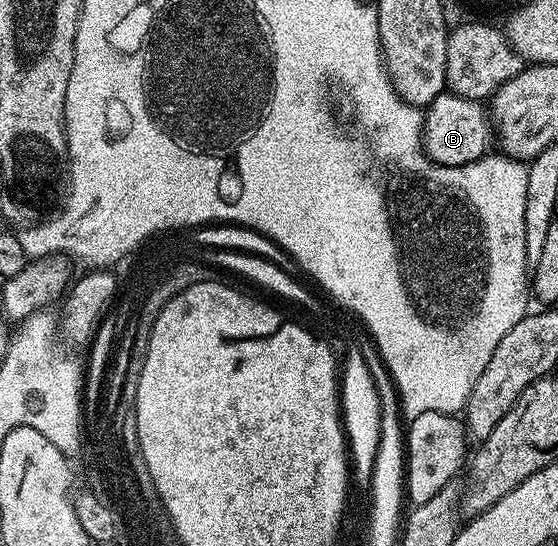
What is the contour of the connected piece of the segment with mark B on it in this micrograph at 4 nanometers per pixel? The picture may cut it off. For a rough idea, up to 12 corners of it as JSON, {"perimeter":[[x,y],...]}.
{"perimeter":[[444,90],[423,114],[423,151],[434,164],[484,159],[489,112]]}

